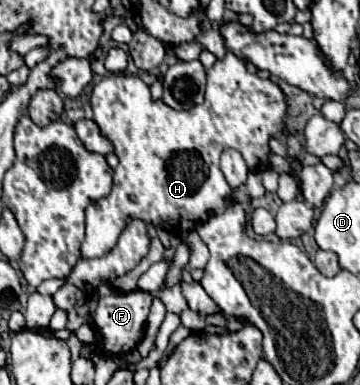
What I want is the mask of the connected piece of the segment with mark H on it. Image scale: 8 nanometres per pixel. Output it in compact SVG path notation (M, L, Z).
M227 52L223 60L217 60L213 64L213 68L207 72L207 92L205 92L205 102L199 104L199 106L193 106L189 110L173 110L169 108L163 100L153 100L151 98L151 90L149 86L139 78L139 76L133 76L133 74L111 74L111 76L105 76L101 78L93 90L91 90L91 108L93 108L93 122L101 128L101 134L113 144L113 150L115 154L119 156L119 166L115 168L113 172L113 190L109 196L101 198L101 200L95 200L93 204L89 204L87 208L87 230L85 230L85 240L81 244L81 256L83 258L99 258L103 254L107 254L115 244L117 244L117 238L119 234L123 232L125 228L125 222L127 218L139 218L143 220L145 224L153 224L153 226L163 226L169 234L177 234L177 236L187 236L189 232L197 230L199 224L203 224L209 216L215 216L215 214L221 214L229 208L229 202L233 198L233 188L227 184L221 168L219 168L219 158L225 150L233 148L237 152L241 152L243 160L247 162L249 170L257 168L257 170L269 170L271 168L271 162L269 162L269 154L271 154L271 148L269 148L269 140L271 138L281 138L285 134L285 116L287 116L287 108L289 108L289 102L287 102L287 96L285 92L271 80L263 80L255 74L251 74L247 68L245 68L245 62L241 62L233 52Z

